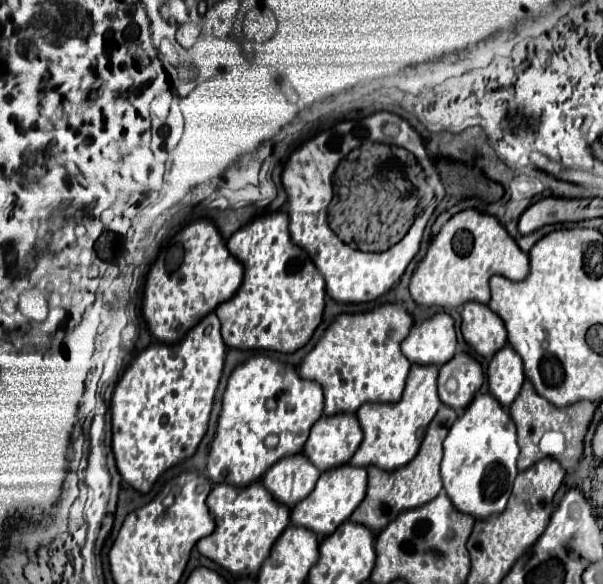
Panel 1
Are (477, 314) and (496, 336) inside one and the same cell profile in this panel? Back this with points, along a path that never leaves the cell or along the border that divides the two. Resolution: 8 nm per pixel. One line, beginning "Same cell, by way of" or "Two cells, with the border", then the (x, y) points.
Same cell, by way of (486, 311)

